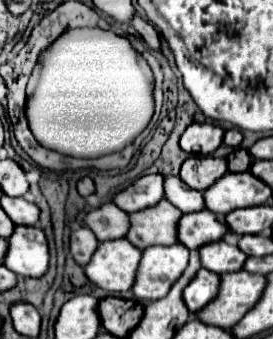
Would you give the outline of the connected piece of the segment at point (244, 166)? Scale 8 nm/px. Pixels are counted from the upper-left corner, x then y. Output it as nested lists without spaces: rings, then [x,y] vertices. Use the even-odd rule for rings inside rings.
[[[238,148],[228,156],[228,170],[230,172],[246,172],[246,170],[250,170],[250,164],[252,164],[252,156],[244,148]]]

